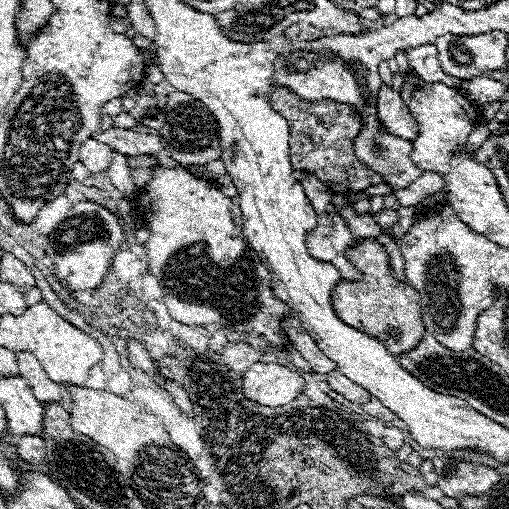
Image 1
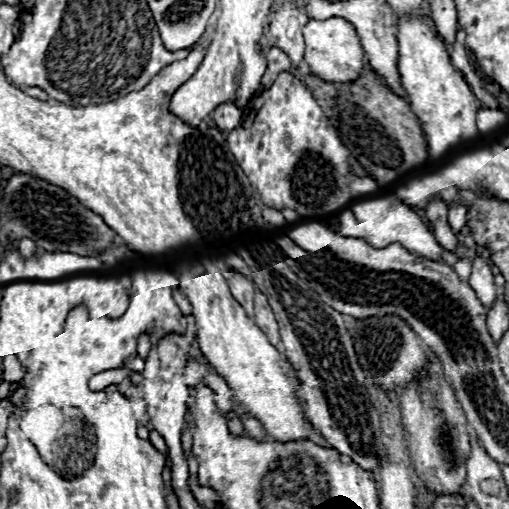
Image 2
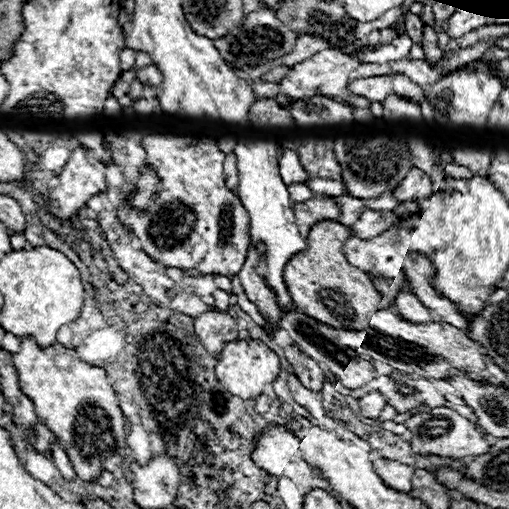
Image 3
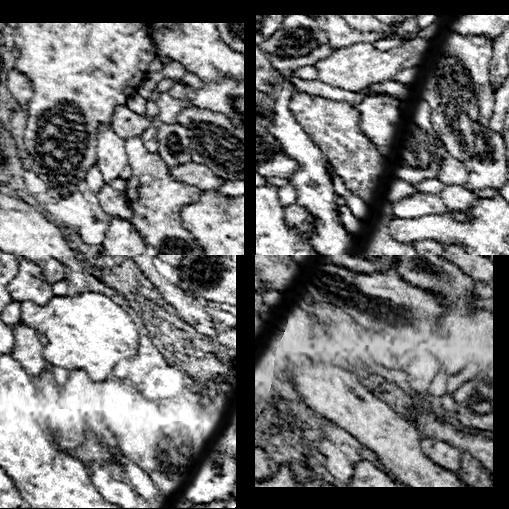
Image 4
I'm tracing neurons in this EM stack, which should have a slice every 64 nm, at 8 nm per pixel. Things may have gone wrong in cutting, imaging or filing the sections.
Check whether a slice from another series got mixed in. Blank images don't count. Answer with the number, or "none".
2

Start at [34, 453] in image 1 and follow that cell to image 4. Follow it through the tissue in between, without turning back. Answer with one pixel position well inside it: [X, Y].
[70, 429]

